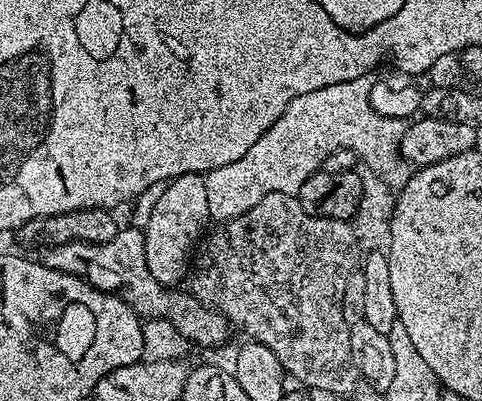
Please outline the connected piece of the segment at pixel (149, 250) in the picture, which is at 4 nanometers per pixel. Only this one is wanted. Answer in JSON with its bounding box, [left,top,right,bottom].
[143,172,210,286]

